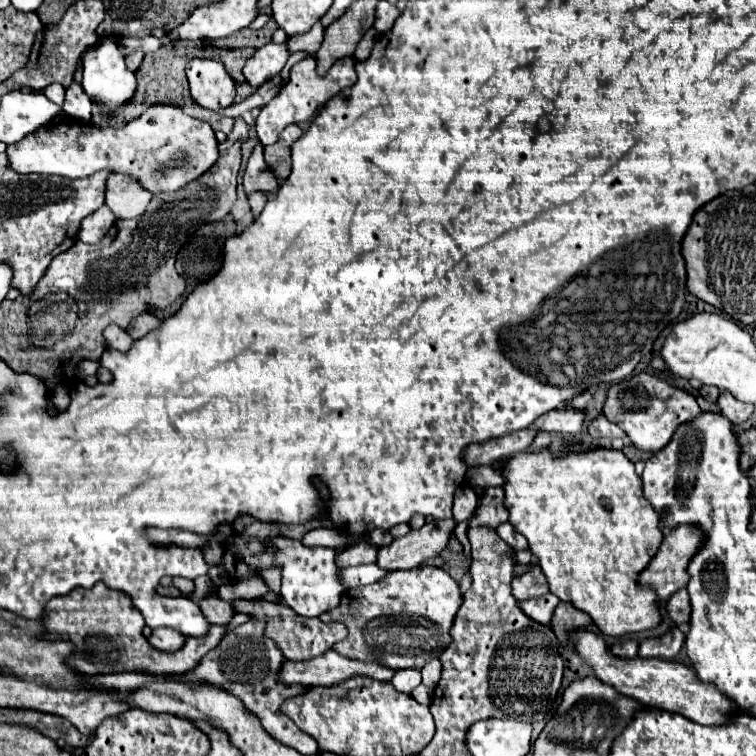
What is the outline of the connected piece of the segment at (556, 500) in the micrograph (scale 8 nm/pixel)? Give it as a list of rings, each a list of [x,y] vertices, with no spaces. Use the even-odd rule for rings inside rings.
[[[544,448],[538,454],[516,454],[502,476],[506,478],[504,504],[510,510],[510,522],[530,542],[530,550],[538,558],[552,594],[586,612],[606,636],[644,632],[662,622],[656,590],[638,584],[640,572],[650,564],[664,538],[658,528],[660,514],[646,502],[642,478],[634,472],[634,464],[622,452],[598,448],[586,454],[554,458],[550,450]]]

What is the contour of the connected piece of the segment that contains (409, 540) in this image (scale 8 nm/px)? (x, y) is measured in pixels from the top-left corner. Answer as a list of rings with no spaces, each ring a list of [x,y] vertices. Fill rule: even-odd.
[[[432,520],[420,530],[412,530],[402,538],[394,538],[390,546],[378,550],[378,566],[386,570],[412,570],[418,568],[424,560],[436,558],[450,540],[450,534],[456,528],[456,520]]]

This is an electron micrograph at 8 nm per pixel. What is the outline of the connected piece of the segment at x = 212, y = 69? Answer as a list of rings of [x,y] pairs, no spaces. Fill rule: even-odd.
[[[190,60],[186,66],[192,98],[208,110],[220,112],[234,102],[236,84],[216,60]]]

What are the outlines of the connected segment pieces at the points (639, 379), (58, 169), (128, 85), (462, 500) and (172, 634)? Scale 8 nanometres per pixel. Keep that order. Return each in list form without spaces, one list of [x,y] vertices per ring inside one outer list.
[[[646,372],[634,374],[614,384],[608,390],[608,398],[604,404],[604,416],[616,426],[620,426],[628,434],[630,442],[644,452],[662,450],[670,442],[676,428],[684,422],[692,422],[700,412],[702,410],[692,394],[670,386],[668,382]]]
[[[150,106],[138,120],[124,128],[96,128],[78,122],[52,124],[22,142],[10,144],[10,168],[18,174],[58,174],[66,178],[84,178],[98,170],[134,174],[152,194],[178,190],[182,184],[202,176],[218,160],[218,142],[208,122],[186,116],[174,106]]]
[[[104,42],[100,48],[88,48],[84,54],[84,92],[100,106],[102,116],[112,118],[120,106],[128,104],[136,92],[136,86],[136,74],[126,68],[124,56],[116,44]]]
[[[468,486],[458,488],[456,496],[454,496],[454,518],[458,522],[470,518],[474,514],[476,504],[478,504],[478,500],[474,498],[474,490],[470,490]]]
[[[156,628],[148,642],[160,652],[176,652],[186,642],[186,636],[176,628]]]

